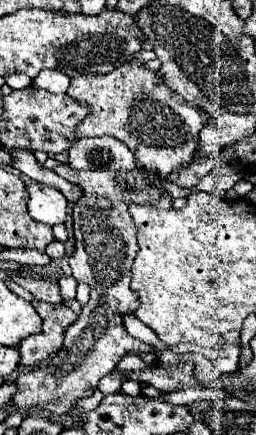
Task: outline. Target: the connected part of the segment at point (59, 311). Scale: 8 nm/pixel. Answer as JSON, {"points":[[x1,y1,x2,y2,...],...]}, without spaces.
{"points":[[33,300,33,306,39,312,39,316,43,318,43,334,21,340,19,366,39,364,47,356,57,352,63,344,65,328,77,320,77,316,65,304,47,304,47,302]]}

